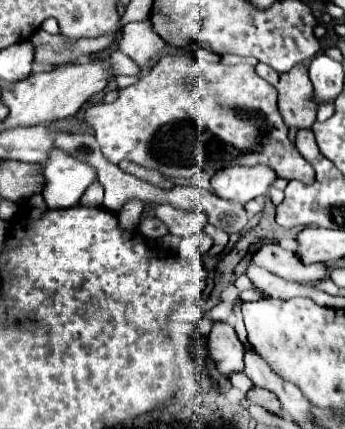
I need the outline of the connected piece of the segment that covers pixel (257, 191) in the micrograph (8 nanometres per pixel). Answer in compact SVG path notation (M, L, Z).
M233 165L213 175L211 187L223 199L247 203L265 195L275 179L277 175L267 165Z

